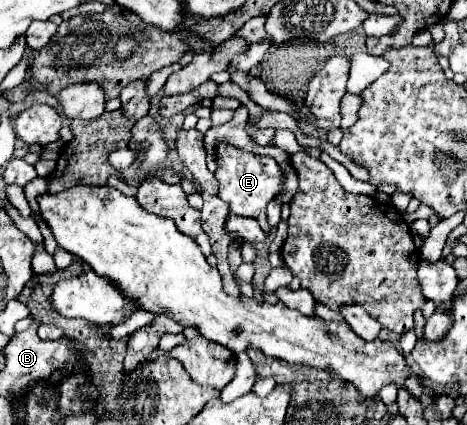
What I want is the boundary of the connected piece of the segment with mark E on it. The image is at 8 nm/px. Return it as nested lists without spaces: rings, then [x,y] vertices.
[[[220,143],[216,149],[216,163],[218,163],[218,169],[214,175],[218,177],[218,183],[220,183],[220,191],[218,191],[220,199],[224,199],[230,205],[230,211],[234,215],[254,217],[260,223],[260,227],[266,233],[270,233],[270,225],[266,221],[266,205],[270,199],[276,197],[282,183],[282,173],[276,161],[270,157],[246,153],[228,143]]]

